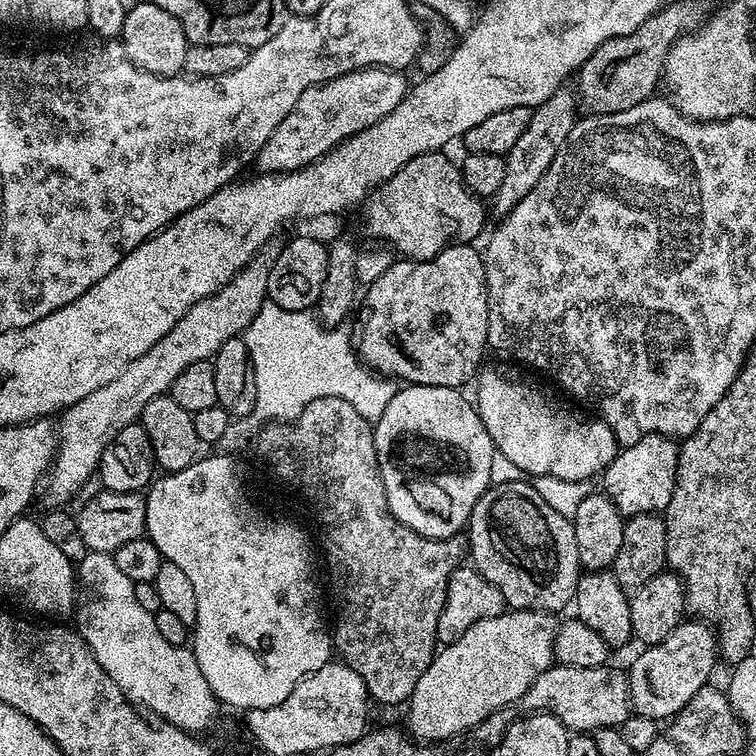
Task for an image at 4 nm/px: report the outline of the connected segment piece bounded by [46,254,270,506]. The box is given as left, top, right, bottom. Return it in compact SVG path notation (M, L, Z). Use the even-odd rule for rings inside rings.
M264 254L255 256L233 280L226 282L226 286L222 286L222 290L218 290L213 296L207 296L206 299L198 301L194 306L190 306L190 310L186 310L186 314L170 330L170 334L166 334L166 338L162 338L162 342L154 342L154 346L150 346L150 350L146 350L146 354L142 354L142 358L130 362L130 366L126 366L126 370L122 370L122 374L118 374L118 378L114 378L114 382L110 382L110 386L98 386L98 390L94 390L94 394L86 394L86 398L82 398L82 402L64 409L60 418L62 420L59 419L58 422L56 458L52 462L50 475L46 480L46 488L48 484L48 500L52 503L49 505L67 505L64 503L79 488L80 490L83 489L91 476L97 475L100 459L109 442L123 428L137 423L146 402L165 395L171 389L174 378L178 378L178 374L182 374L182 370L186 370L186 366L190 366L199 360L211 360L216 351L222 346L222 342L240 336L247 330L254 318L254 314L258 314L260 307L268 300L270 260L266 256Z

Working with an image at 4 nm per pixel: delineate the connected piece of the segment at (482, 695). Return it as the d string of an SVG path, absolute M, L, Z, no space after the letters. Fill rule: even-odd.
M529 608L505 610L500 616L474 622L466 634L462 634L452 644L445 644L433 656L426 674L418 678L414 694L406 702L408 708L408 728L406 732L417 742L448 740L451 736L471 733L486 717L515 705L530 690L530 686L546 669L554 663L556 650L557 617L551 612L535 612Z

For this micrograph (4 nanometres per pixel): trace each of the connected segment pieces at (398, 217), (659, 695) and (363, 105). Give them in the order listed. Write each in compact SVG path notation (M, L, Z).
M440 150L423 152L418 158L406 162L406 166L398 170L398 174L394 174L391 180L373 191L363 205L365 230L370 235L377 236L380 239L377 241L394 246L401 257L429 260L449 244L475 241L475 236L484 228L485 201L472 195L472 191L464 184L464 173L458 167L457 161L455 164L450 157L444 155L448 154Z
M696 618L685 619L662 642L649 644L643 649L644 653L632 664L632 669L627 669L628 689L632 699L632 711L637 716L645 716L657 722L671 721L673 716L679 714L709 683L712 671L716 668L716 656L718 657L718 636L713 625L701 622Z
M359 68L350 74L328 80L318 86L310 86L294 102L294 110L282 118L282 122L266 138L258 157L259 171L293 172L320 160L331 148L336 148L354 134L374 126L408 93L409 81L404 81L405 73L391 68Z

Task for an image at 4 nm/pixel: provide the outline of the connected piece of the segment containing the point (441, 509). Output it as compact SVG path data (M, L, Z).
M405 383L386 402L382 418L374 421L372 429L388 508L398 522L431 540L453 539L456 531L467 525L478 498L492 484L490 462L494 462L498 453L486 426L482 426L475 403L464 394L450 386Z

